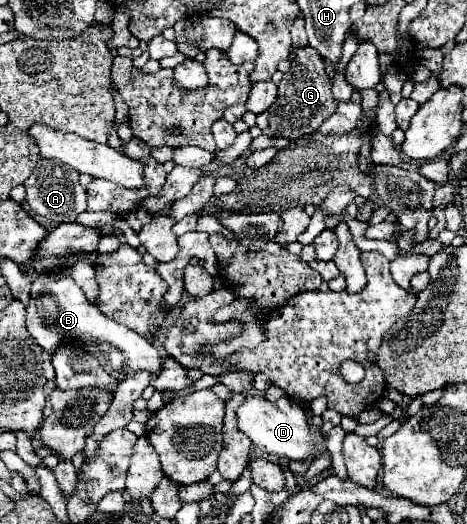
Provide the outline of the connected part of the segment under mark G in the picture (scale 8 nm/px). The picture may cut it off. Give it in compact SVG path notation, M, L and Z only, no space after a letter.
M311 46L295 50L295 60L291 60L291 70L283 76L279 84L279 96L269 110L257 116L257 126L263 134L281 138L281 124L323 124L337 108L331 94L331 80L325 74L323 58L311 50Z

